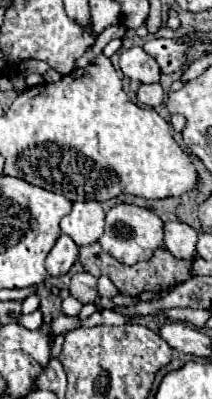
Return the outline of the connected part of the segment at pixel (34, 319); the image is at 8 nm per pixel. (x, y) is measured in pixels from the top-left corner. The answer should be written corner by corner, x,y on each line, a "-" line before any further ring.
36,310
28,316
18,316
18,322
24,326
24,328
32,328
32,330
38,330
42,326
42,312

